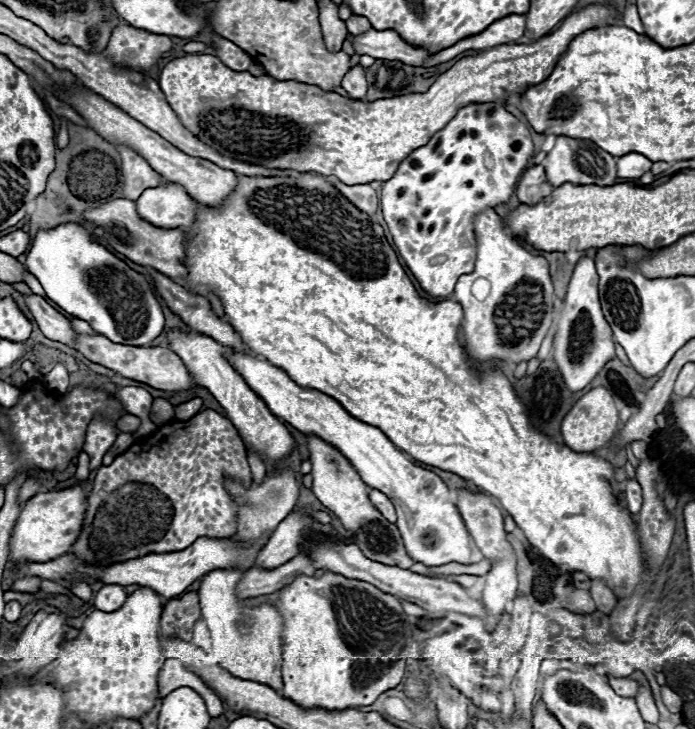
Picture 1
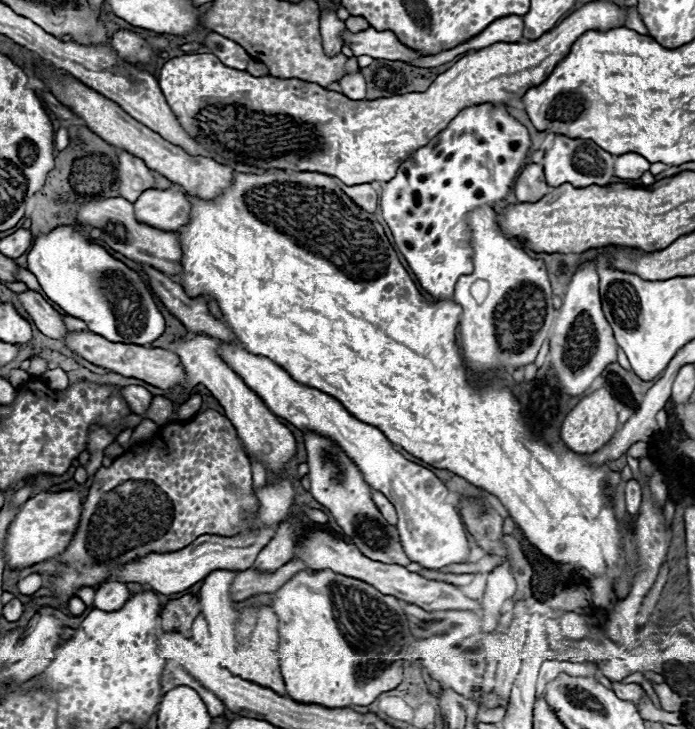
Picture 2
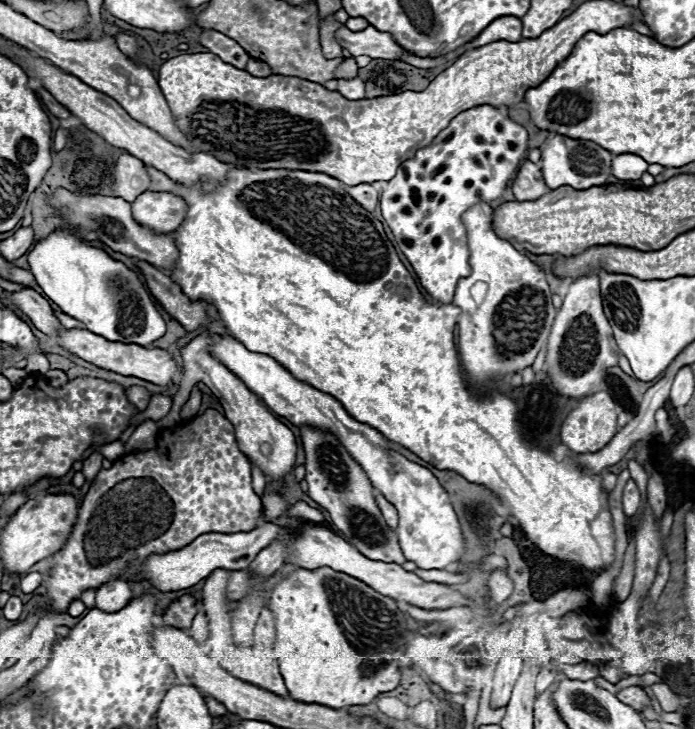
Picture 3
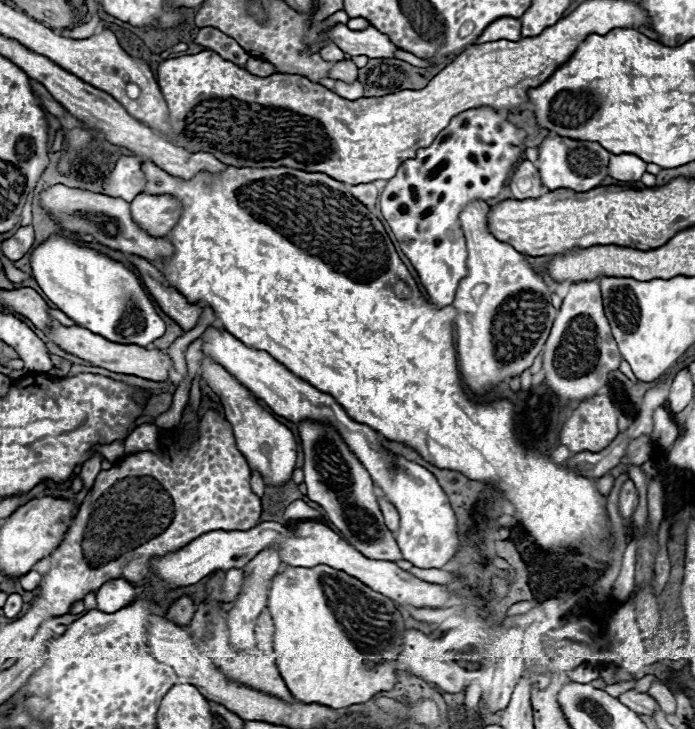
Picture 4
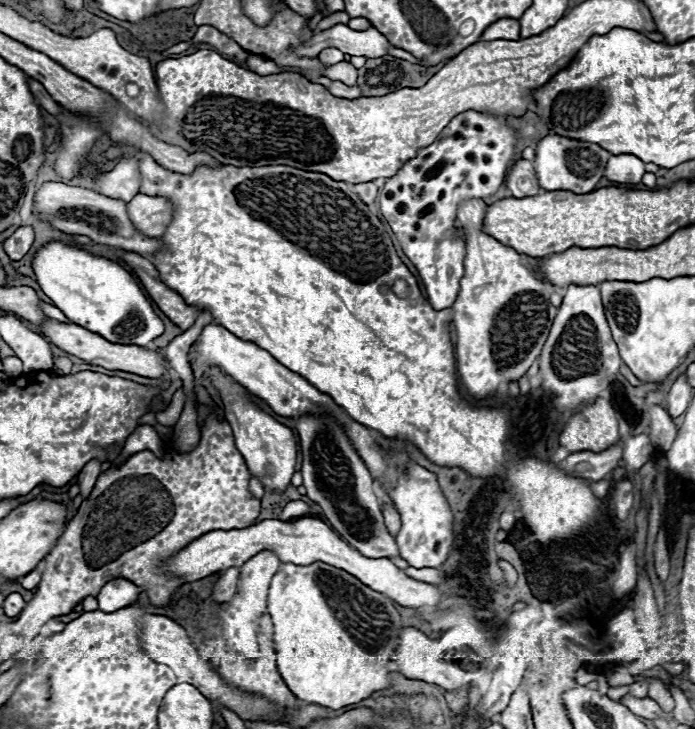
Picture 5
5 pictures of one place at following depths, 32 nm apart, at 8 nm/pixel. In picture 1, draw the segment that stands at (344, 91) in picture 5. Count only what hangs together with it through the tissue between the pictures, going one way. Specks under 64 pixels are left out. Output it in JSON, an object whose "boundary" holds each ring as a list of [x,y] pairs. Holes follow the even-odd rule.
{"boundary":[[[356,66],[352,68],[344,78],[342,78],[342,88],[348,92],[350,98],[354,100],[362,100],[366,96],[366,78],[364,78],[364,68]]]}

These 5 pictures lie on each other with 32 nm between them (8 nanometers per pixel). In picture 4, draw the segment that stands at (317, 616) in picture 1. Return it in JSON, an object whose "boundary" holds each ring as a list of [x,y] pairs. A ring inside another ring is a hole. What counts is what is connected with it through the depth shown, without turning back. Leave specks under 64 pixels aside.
{"boundary":[[[282,564],[272,580],[267,608],[276,626],[276,664],[296,700],[338,710],[394,688],[396,670],[380,668],[396,660],[406,626],[390,598],[324,564],[312,568]]]}

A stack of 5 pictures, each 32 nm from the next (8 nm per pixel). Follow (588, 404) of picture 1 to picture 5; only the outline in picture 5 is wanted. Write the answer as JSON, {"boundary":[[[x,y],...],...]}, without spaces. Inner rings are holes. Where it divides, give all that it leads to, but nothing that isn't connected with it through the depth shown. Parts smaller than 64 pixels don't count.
{"boundary":[[[598,398],[594,404],[582,406],[560,432],[560,446],[568,452],[604,452],[618,442],[618,416],[612,404]]]}

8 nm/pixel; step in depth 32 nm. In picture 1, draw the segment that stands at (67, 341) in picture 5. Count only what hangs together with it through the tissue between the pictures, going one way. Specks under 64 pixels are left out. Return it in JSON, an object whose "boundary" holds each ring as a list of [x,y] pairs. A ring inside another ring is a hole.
{"boundary":[[[80,334],[74,338],[72,348],[78,350],[84,358],[88,358],[94,364],[106,366],[114,372],[118,372],[124,378],[132,378],[144,384],[150,384],[158,390],[190,390],[192,386],[192,378],[186,370],[186,366],[182,364],[182,360],[168,348],[144,348],[144,346],[126,346],[126,344],[116,344],[110,342],[108,338],[100,336],[100,334]]]}

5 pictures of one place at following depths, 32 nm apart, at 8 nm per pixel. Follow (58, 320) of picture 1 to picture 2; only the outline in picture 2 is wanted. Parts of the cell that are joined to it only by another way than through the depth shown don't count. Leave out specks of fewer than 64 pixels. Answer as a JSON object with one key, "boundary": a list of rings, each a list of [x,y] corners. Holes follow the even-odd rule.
{"boundary":[[[26,290],[18,294],[18,302],[22,304],[22,308],[28,312],[28,316],[34,320],[36,328],[46,334],[48,338],[56,338],[62,340],[68,330],[60,318],[60,314],[44,300],[42,294],[34,292],[34,290]]]}

